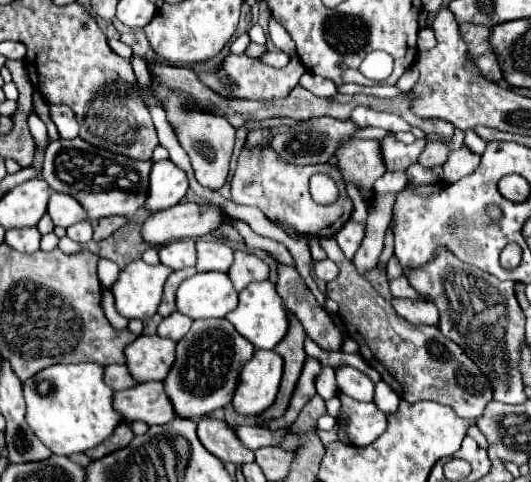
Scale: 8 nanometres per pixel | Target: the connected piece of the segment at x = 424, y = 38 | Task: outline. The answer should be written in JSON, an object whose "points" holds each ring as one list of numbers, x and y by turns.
{"points":[[421,28,417,36,417,48,419,50,429,50,435,46,435,34,431,28]]}

